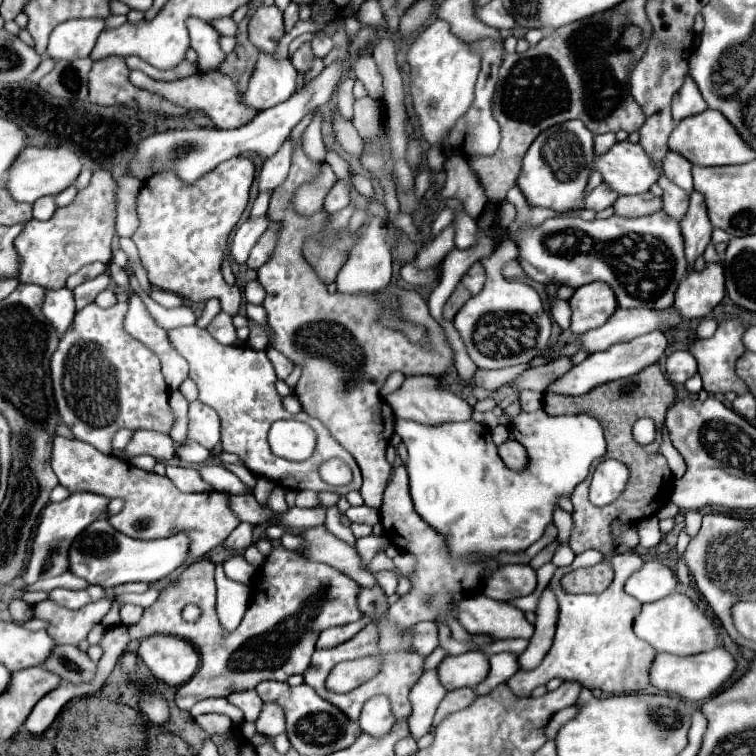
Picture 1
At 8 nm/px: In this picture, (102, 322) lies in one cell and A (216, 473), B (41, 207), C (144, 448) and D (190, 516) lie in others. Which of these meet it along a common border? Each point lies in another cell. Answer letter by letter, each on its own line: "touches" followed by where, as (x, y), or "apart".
A: apart
B: apart
C: touches (152, 430)
D: touches (92, 446)

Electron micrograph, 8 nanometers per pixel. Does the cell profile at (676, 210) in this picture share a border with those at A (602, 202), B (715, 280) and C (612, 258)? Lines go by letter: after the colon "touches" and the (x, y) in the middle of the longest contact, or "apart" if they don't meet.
A: apart
B: apart
C: touches (670, 216)

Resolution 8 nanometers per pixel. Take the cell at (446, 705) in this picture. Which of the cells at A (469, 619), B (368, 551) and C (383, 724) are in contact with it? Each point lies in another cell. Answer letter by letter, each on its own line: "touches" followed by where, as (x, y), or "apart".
A: apart
B: apart
C: apart

